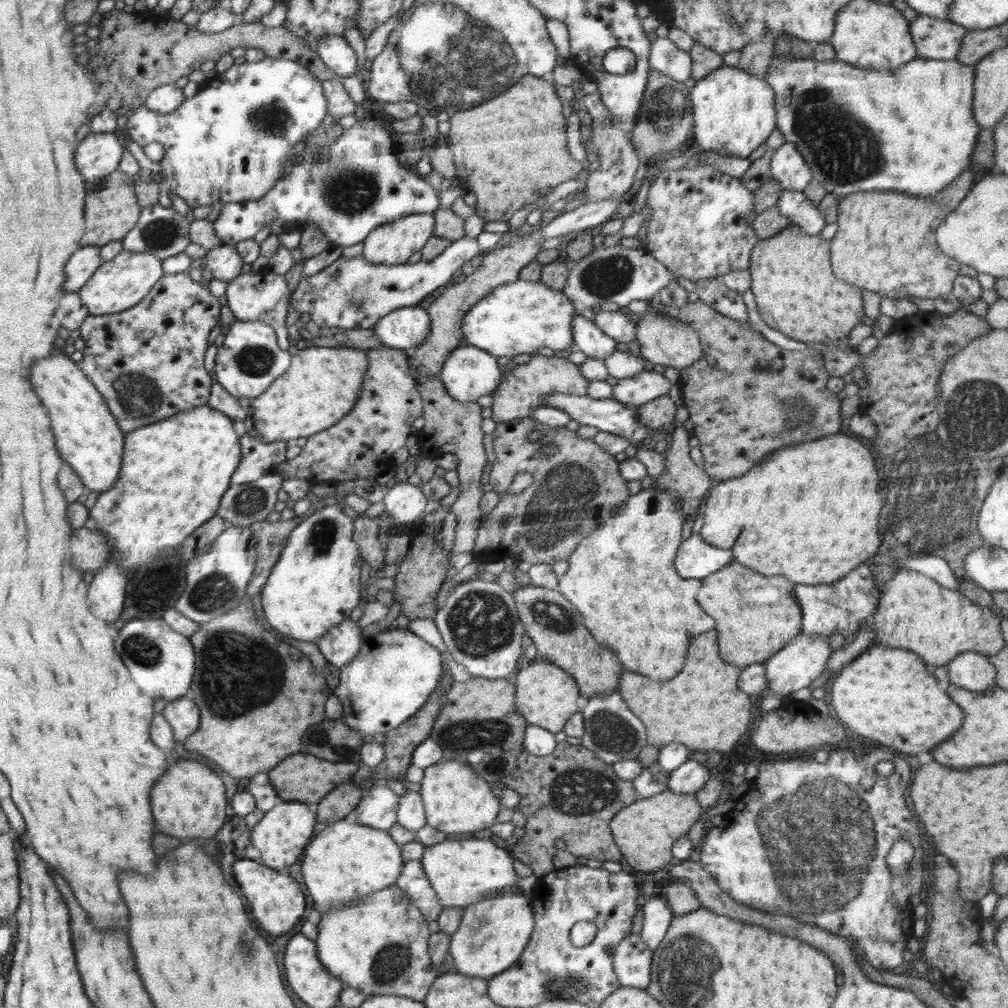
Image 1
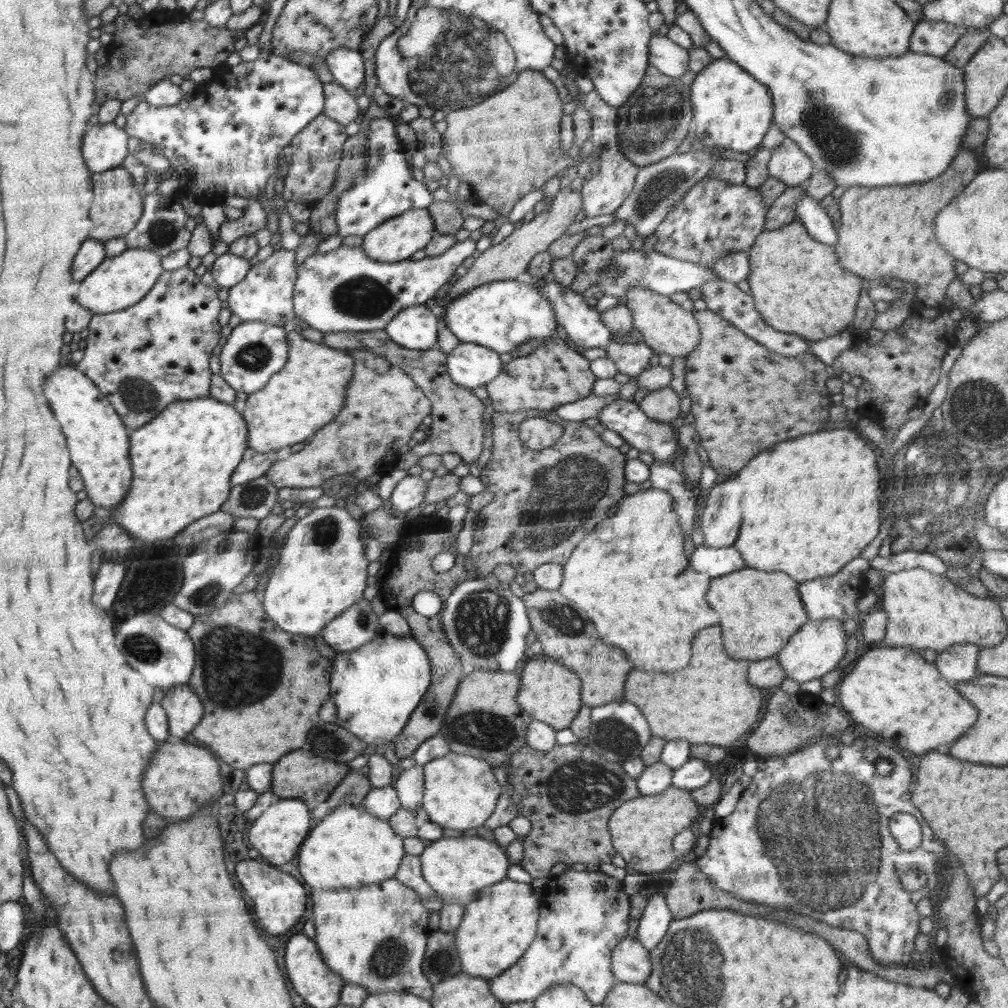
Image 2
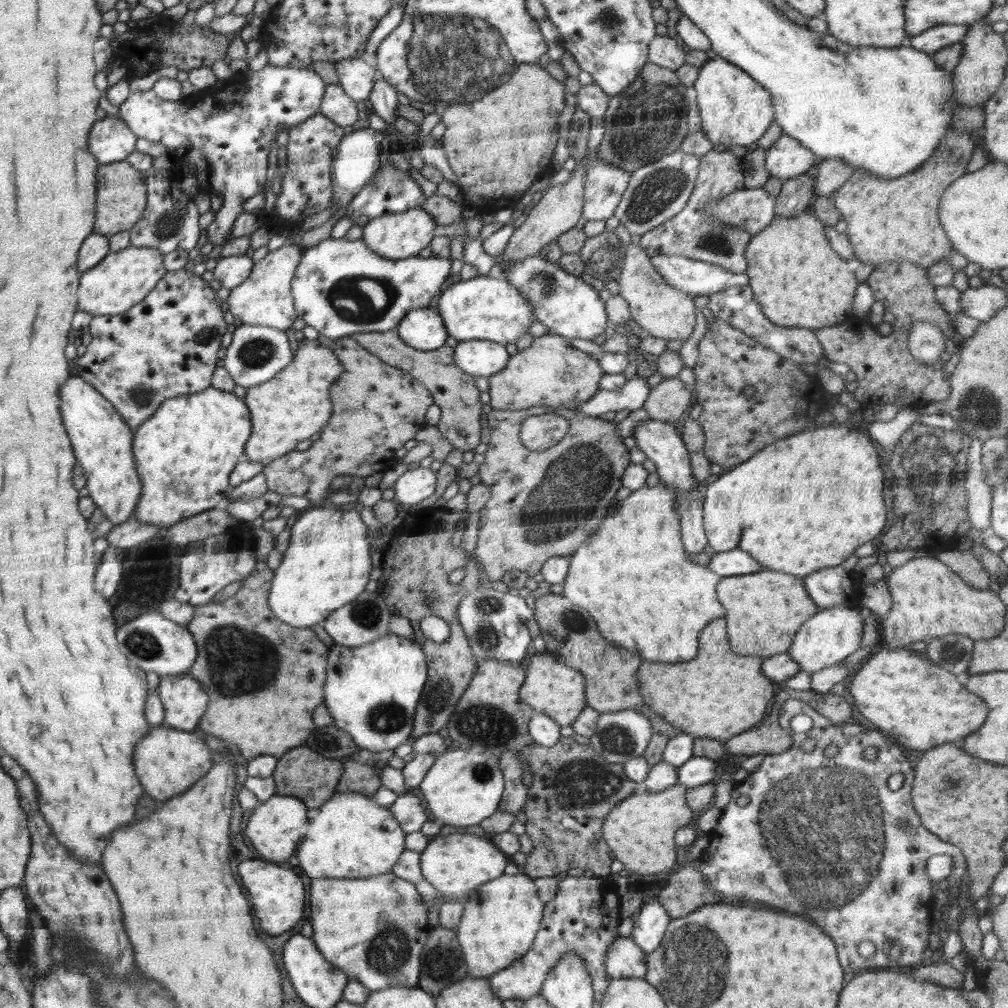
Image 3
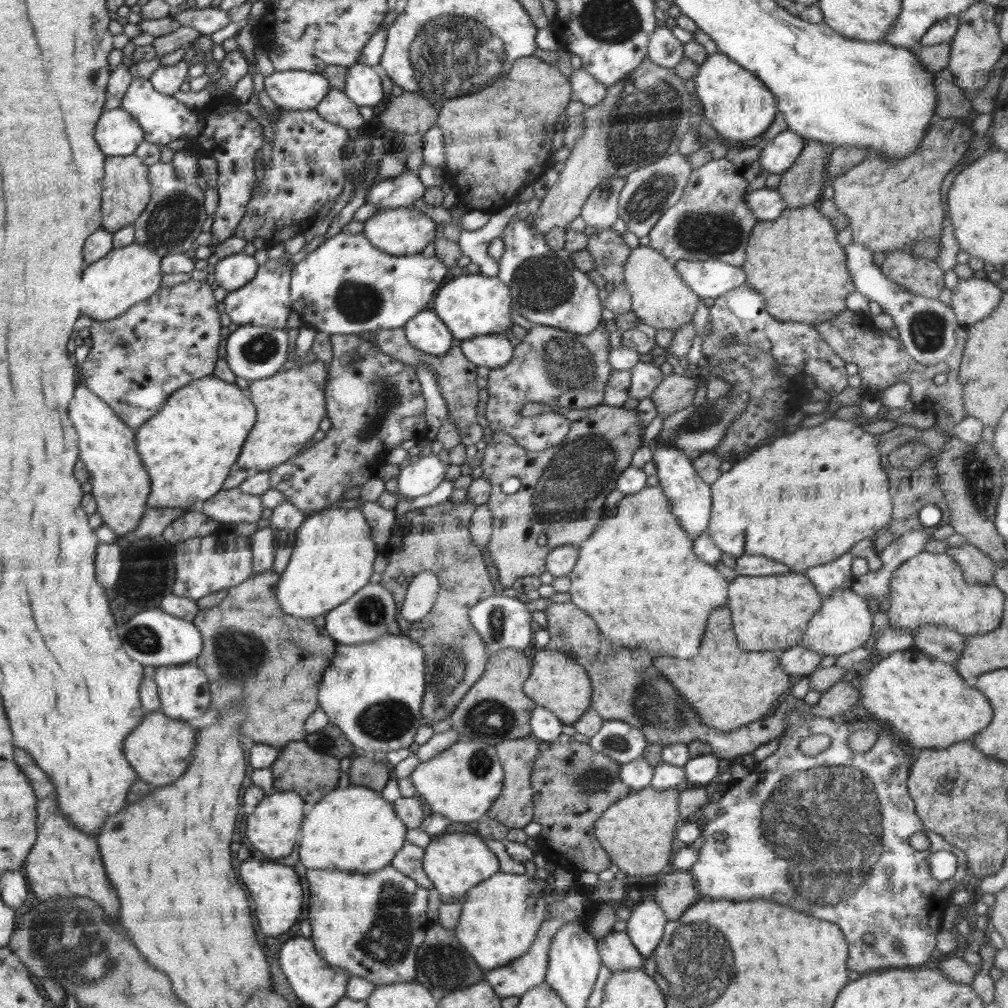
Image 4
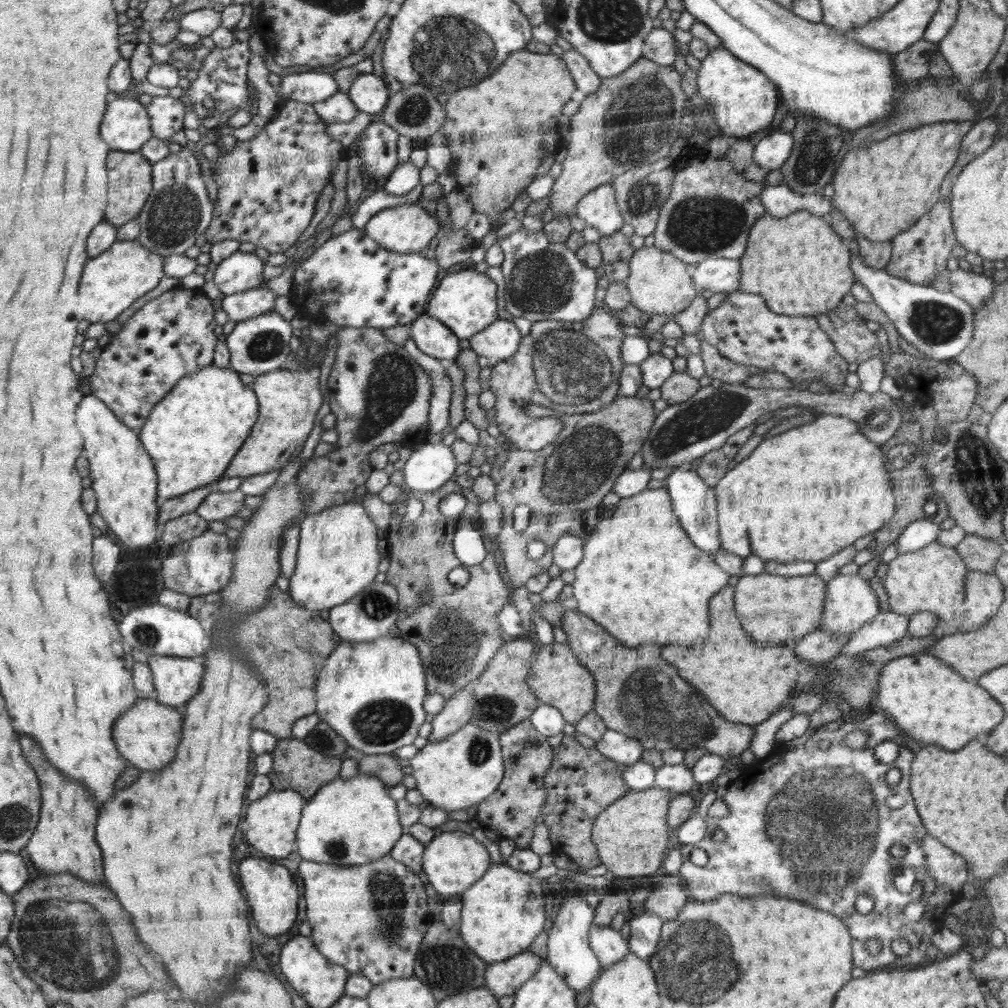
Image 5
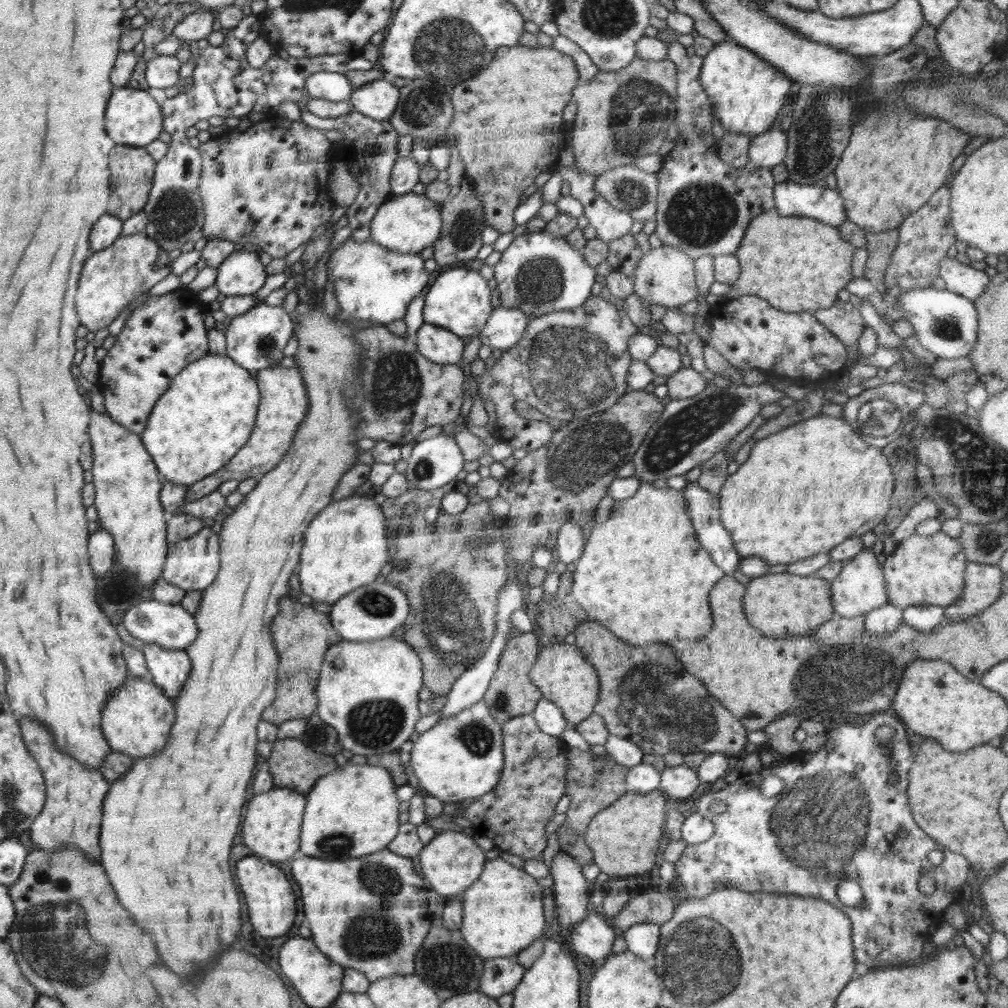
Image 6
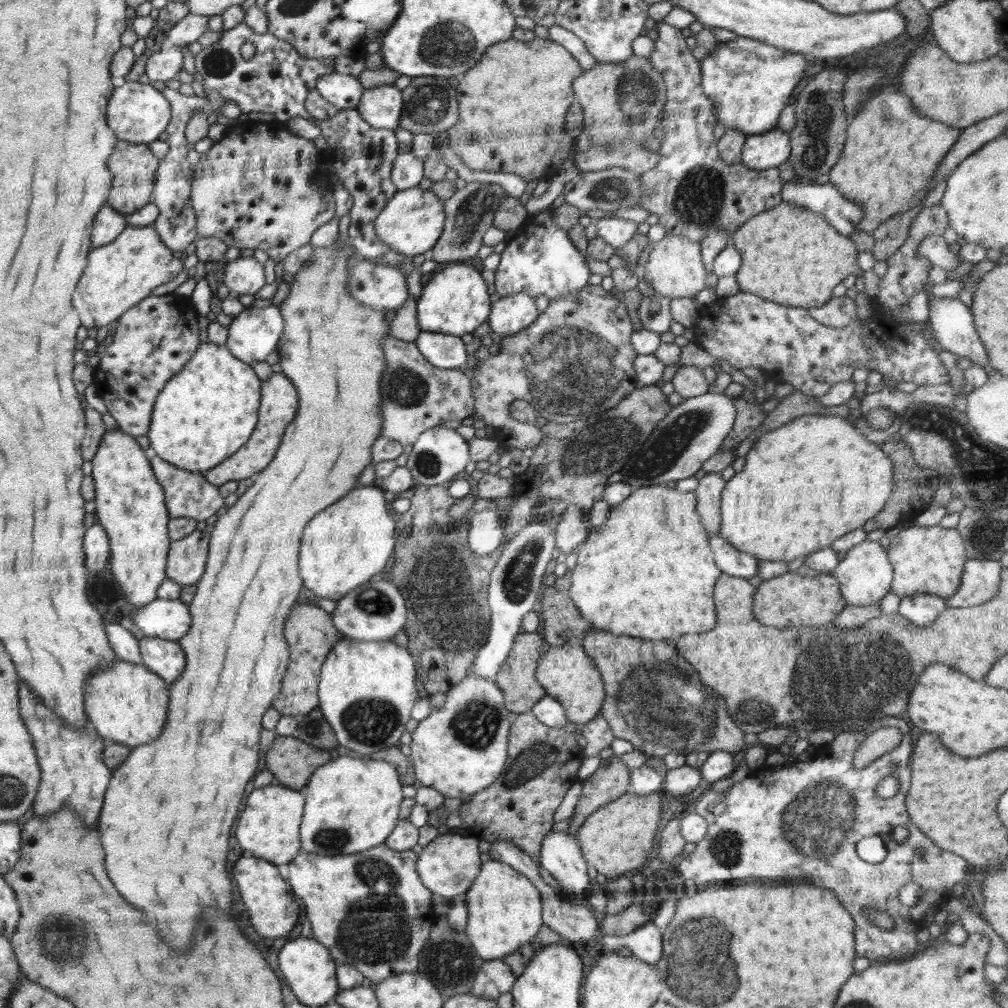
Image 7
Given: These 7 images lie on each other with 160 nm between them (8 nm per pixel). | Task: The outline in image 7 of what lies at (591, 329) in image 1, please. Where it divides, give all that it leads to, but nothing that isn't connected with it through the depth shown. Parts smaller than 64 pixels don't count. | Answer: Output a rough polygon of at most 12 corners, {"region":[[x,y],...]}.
{"region":[[549,206],[506,242],[500,296],[554,300],[588,285],[585,253]]}

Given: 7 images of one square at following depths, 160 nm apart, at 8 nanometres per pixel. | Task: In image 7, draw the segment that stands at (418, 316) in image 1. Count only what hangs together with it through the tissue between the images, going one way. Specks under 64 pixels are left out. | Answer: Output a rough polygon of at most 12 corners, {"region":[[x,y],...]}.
{"region":[[420,332],[415,340],[437,369],[467,362],[466,338]]}

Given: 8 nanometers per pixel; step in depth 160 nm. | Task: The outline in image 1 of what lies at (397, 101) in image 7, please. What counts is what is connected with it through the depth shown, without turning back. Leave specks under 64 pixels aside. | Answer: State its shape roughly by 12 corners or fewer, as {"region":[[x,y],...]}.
{"region":[[328,35],[313,47],[338,76],[356,72],[356,54],[340,35]]}

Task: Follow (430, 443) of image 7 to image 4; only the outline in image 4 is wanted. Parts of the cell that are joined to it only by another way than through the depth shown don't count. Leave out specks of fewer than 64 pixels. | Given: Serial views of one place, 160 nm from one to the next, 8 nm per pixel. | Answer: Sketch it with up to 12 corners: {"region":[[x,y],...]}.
{"region":[[418,457],[396,482],[402,499],[428,494],[445,480],[448,463]]}

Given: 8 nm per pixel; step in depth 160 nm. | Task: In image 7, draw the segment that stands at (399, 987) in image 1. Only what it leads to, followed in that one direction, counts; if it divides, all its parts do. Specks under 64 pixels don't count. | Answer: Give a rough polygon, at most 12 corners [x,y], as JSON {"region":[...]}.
{"region":[[300,853],[312,936],[370,985],[416,971],[418,854]]}

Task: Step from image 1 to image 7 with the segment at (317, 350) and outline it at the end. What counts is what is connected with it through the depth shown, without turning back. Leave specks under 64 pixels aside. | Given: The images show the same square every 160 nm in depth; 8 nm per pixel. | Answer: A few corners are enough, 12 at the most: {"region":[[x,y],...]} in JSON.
{"region":[[282,373],[262,380],[248,442],[207,474],[214,486],[257,476],[298,412]]}

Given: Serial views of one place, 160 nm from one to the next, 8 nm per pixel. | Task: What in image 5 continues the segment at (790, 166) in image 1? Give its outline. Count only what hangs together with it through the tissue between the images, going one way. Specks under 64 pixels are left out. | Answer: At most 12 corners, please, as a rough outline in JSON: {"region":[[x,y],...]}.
{"region":[[781,130],[755,146],[754,162],[770,171],[791,155],[793,136]]}

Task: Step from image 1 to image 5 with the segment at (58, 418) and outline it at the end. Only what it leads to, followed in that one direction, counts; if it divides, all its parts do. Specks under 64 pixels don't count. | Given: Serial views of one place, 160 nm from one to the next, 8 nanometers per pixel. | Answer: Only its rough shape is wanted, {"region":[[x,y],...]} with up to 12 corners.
{"region":[[93,395],[80,406],[96,512],[130,548],[156,540],[155,461]]}

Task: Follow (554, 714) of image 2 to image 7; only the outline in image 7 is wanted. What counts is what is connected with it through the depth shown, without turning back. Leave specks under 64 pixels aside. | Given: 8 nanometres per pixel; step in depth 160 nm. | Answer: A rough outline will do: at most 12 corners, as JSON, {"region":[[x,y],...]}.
{"region":[[582,644],[547,647],[535,677],[581,726],[598,716],[603,679]]}

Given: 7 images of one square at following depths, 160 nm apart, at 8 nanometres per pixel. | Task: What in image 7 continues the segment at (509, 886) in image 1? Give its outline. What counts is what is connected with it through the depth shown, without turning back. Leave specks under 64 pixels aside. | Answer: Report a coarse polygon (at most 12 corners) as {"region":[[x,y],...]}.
{"region":[[442,831],[418,854],[423,886],[450,900],[483,864],[471,835]]}

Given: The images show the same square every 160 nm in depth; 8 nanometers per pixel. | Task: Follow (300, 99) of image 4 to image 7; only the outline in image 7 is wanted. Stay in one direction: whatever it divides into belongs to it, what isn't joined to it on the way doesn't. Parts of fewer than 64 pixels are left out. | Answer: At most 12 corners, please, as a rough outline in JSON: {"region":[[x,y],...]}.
{"region":[[332,73],[315,89],[342,109],[354,109],[365,90],[357,77]]}

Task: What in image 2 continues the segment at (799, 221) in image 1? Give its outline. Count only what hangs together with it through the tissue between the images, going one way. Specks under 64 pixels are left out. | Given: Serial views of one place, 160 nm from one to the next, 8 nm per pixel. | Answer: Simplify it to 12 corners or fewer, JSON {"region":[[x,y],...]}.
{"region":[[799,198],[795,218],[818,242],[832,246],[838,235],[819,201]]}

